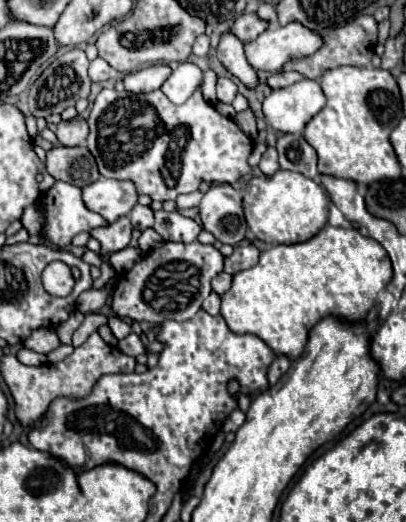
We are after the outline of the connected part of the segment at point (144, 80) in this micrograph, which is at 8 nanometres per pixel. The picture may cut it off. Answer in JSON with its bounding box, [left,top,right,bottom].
[124,65,172,93]

